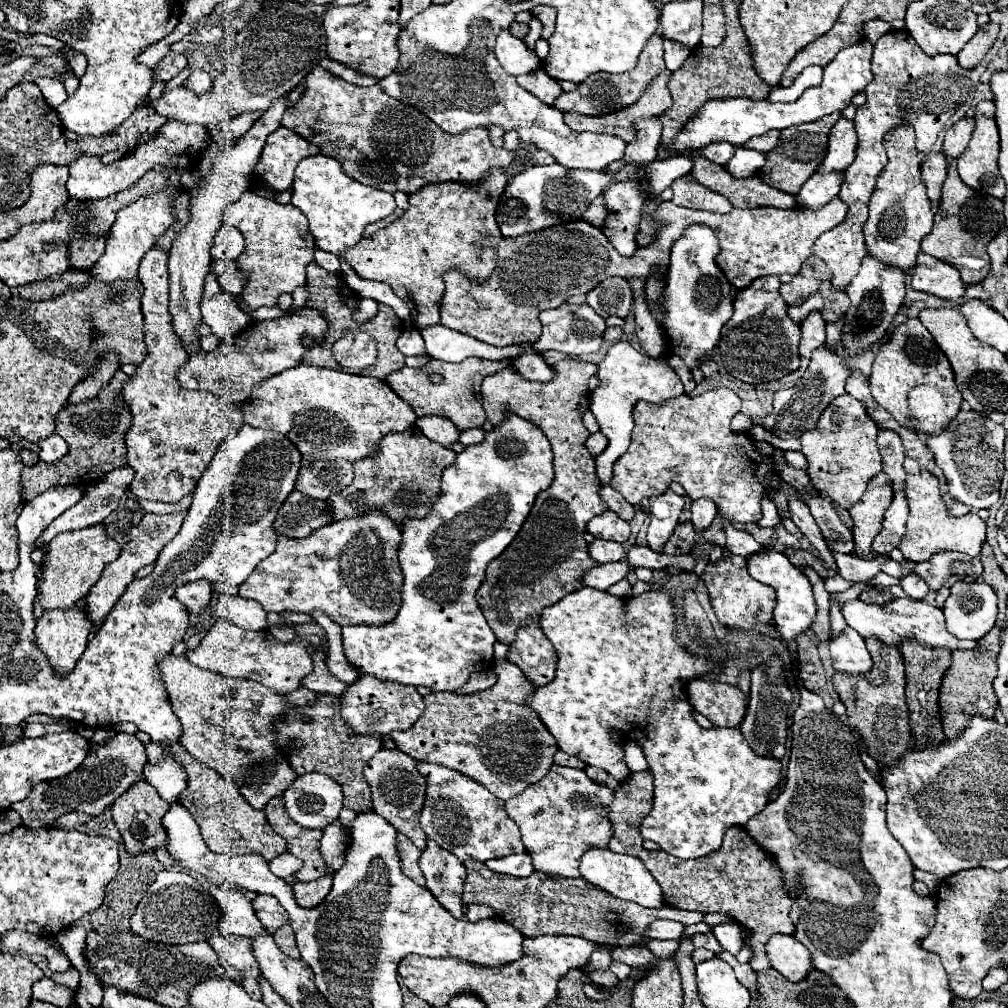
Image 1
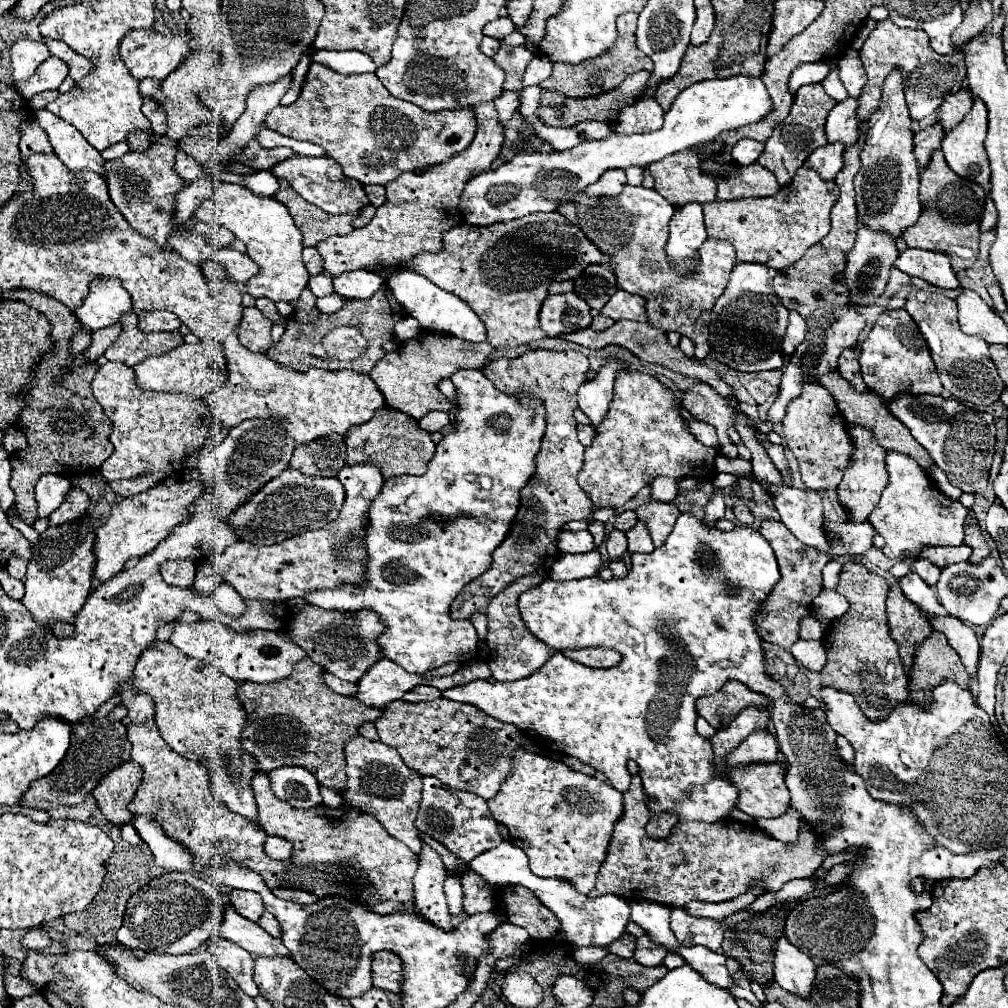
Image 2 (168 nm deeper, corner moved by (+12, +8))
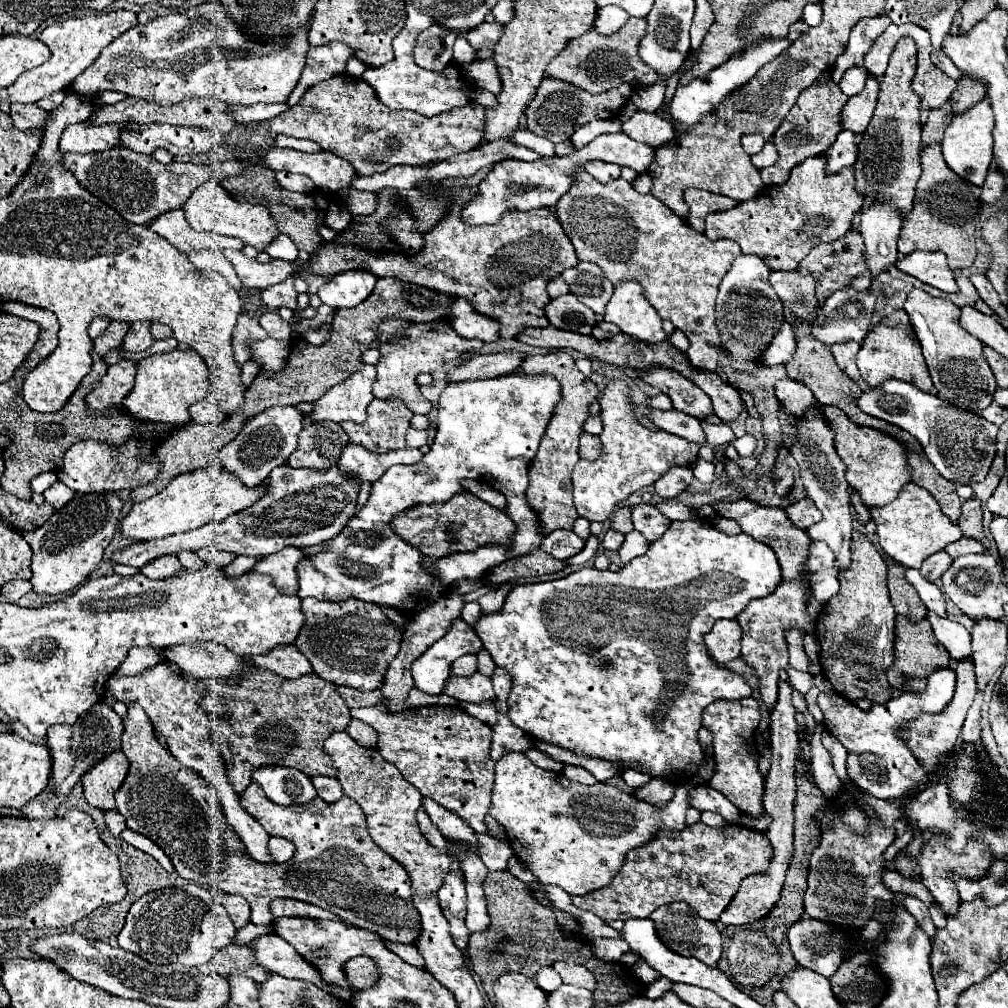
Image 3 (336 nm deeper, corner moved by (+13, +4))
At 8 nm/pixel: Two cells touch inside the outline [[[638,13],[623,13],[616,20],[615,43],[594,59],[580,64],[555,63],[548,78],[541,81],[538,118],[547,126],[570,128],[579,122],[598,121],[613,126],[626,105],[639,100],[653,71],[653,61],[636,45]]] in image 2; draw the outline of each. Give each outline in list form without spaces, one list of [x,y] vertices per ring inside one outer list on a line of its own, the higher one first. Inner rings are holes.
[[[623,13],[616,20],[617,39],[615,43],[603,52],[603,55],[594,59],[583,60],[580,64],[555,63],[548,78],[541,81],[541,89],[559,91],[563,95],[575,98],[587,98],[598,96],[604,92],[613,90],[621,85],[623,80],[639,71],[653,71],[653,61],[644,55],[636,45],[636,31],[638,24],[638,13]]]
[[[639,71],[627,76],[621,85],[613,90],[599,94],[598,96],[589,96],[587,98],[575,98],[562,94],[559,91],[541,90],[541,99],[538,108],[538,118],[547,124],[547,126],[556,128],[570,128],[579,124],[579,122],[598,121],[613,126],[617,121],[618,114],[626,105],[631,105],[639,100],[642,92],[650,79],[650,73]]]

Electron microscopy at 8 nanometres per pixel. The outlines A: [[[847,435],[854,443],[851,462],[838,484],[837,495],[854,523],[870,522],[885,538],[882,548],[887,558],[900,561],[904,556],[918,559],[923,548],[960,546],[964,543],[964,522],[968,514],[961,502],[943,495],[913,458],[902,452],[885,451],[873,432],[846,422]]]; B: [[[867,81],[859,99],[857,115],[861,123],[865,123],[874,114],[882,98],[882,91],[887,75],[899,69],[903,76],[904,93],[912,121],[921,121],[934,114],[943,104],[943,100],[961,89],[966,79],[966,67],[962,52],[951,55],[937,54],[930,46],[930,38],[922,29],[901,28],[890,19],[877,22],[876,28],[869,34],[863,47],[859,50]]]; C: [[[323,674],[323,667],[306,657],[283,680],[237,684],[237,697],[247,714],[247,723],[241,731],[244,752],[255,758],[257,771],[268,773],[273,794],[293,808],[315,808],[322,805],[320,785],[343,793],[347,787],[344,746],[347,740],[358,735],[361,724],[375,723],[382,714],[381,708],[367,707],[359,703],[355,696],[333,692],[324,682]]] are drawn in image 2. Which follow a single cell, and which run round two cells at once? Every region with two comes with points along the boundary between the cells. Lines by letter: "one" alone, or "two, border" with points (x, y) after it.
A: two, border (888, 451), (885, 457), (887, 483), (882, 489), (878, 502), (868, 514), (868, 520)
B: one
C: two, border (268, 773), (274, 767), (299, 765), (304, 767), (317, 780), (319, 785)

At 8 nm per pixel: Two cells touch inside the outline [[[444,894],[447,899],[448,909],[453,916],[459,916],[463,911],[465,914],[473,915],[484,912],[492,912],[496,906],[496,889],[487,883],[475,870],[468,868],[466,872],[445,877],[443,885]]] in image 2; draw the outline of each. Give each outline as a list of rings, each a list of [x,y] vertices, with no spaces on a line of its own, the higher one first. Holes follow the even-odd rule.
[[[468,868],[460,874],[463,889],[465,914],[492,912],[496,906],[496,889],[487,883],[475,870]]]
[[[454,874],[450,877],[445,877],[443,889],[450,914],[453,914],[453,916],[459,916],[459,914],[464,911],[464,894],[460,882],[460,874]]]

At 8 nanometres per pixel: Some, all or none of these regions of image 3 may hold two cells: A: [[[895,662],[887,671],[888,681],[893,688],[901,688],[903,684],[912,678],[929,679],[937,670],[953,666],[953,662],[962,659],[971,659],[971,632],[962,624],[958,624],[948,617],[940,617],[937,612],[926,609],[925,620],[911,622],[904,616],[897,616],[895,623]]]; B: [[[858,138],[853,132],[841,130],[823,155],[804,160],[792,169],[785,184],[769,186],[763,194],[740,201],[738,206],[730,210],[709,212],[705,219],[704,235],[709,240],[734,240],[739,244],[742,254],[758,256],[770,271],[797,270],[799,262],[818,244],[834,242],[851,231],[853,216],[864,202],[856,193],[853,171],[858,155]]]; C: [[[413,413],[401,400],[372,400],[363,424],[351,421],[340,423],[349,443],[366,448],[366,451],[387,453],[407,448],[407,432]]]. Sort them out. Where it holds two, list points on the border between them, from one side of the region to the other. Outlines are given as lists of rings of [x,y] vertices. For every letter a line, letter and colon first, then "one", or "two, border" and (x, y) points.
A: two, border (925, 619), (929, 621), (934, 637), (947, 651), (952, 662)
B: two, border (823, 155), (824, 171), (827, 174), (833, 174), (845, 167), (852, 168)
C: one

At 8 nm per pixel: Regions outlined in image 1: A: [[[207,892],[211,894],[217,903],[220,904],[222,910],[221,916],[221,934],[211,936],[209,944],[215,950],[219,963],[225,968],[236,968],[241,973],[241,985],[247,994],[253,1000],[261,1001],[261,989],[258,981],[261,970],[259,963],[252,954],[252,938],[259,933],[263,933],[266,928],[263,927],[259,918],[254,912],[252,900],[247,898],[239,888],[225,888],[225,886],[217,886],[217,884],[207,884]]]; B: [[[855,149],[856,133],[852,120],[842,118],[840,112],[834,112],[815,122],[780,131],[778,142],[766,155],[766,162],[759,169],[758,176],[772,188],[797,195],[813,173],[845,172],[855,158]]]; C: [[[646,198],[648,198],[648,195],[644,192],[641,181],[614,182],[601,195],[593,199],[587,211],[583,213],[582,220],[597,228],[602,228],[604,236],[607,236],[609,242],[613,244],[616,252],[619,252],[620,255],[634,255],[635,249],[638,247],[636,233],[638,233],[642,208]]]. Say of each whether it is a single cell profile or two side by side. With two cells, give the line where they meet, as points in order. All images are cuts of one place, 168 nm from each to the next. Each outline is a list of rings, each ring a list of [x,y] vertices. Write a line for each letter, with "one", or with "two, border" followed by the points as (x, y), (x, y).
A: two, border (221, 934), (236, 934), (247, 936), (251, 939)
B: two, border (841, 117), (828, 132), (826, 152), (815, 169), (816, 172)
C: two, border (603, 192), (604, 205), (611, 212), (605, 219), (602, 227)

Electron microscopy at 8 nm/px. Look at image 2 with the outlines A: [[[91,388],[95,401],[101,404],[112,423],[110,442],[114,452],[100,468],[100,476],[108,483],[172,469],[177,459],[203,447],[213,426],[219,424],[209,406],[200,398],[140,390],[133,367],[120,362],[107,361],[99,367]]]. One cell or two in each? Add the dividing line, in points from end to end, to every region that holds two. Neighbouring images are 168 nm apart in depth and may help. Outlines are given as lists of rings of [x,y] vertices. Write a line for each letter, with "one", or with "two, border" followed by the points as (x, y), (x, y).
A: one

